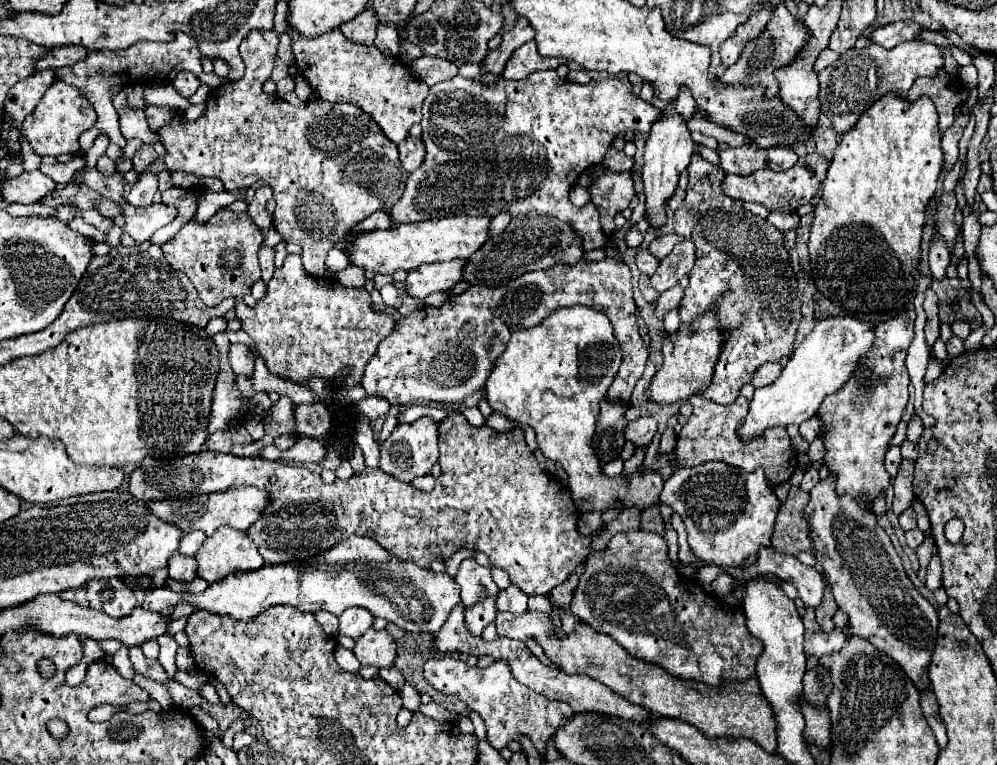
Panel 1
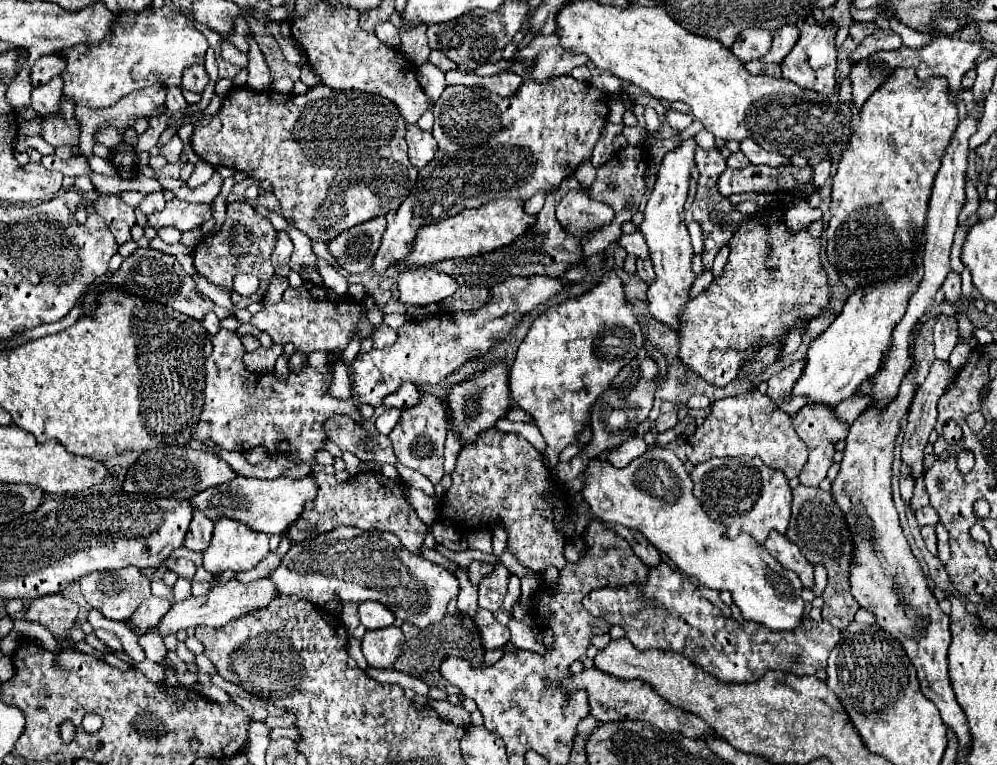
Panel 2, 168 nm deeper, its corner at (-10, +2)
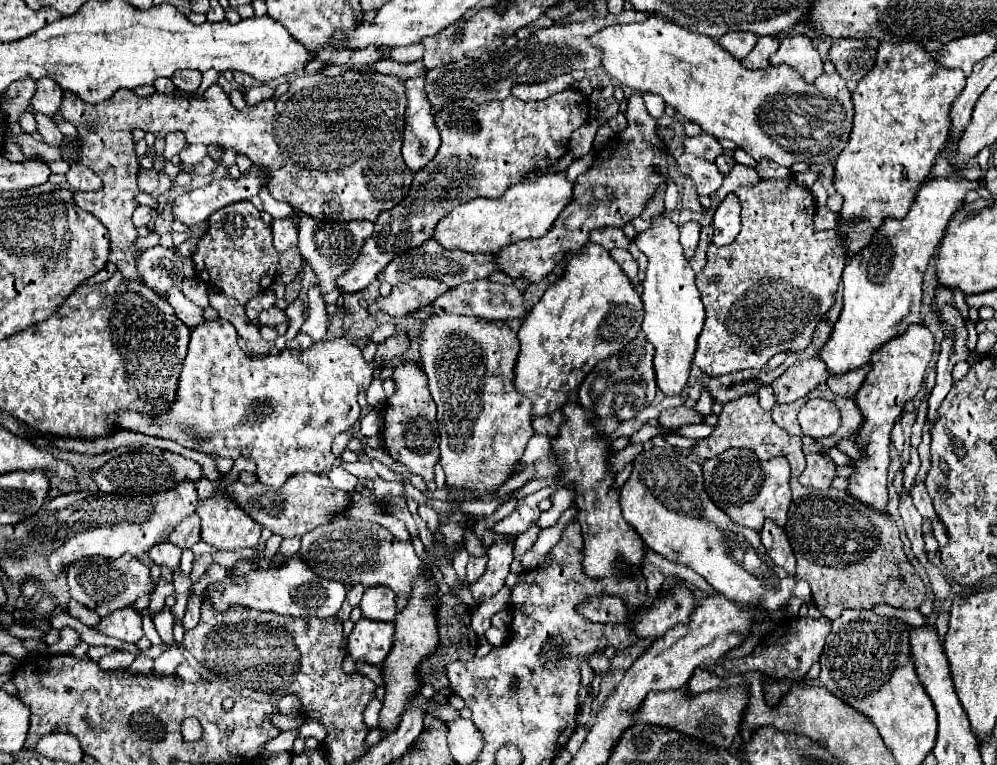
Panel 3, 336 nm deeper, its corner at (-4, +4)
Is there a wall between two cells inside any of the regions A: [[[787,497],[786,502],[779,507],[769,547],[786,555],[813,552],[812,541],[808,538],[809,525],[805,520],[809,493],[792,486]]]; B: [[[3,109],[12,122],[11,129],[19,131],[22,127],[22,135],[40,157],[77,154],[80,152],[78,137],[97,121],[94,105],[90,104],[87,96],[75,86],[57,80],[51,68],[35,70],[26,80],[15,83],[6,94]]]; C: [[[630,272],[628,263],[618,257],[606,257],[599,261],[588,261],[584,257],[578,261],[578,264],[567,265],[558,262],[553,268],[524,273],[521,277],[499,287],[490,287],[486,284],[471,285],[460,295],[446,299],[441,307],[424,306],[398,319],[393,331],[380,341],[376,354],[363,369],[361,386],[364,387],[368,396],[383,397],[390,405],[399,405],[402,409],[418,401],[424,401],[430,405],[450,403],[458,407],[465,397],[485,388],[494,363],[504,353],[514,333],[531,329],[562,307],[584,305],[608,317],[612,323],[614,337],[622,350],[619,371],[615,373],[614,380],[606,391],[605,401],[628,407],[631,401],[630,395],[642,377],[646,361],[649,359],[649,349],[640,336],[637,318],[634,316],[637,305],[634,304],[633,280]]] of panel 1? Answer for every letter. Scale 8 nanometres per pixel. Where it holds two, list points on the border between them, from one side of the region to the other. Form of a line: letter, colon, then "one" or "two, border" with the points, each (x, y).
A: one
B: two, border (56, 80), (43, 93), (37, 105), (21, 122), (21, 126)
C: one

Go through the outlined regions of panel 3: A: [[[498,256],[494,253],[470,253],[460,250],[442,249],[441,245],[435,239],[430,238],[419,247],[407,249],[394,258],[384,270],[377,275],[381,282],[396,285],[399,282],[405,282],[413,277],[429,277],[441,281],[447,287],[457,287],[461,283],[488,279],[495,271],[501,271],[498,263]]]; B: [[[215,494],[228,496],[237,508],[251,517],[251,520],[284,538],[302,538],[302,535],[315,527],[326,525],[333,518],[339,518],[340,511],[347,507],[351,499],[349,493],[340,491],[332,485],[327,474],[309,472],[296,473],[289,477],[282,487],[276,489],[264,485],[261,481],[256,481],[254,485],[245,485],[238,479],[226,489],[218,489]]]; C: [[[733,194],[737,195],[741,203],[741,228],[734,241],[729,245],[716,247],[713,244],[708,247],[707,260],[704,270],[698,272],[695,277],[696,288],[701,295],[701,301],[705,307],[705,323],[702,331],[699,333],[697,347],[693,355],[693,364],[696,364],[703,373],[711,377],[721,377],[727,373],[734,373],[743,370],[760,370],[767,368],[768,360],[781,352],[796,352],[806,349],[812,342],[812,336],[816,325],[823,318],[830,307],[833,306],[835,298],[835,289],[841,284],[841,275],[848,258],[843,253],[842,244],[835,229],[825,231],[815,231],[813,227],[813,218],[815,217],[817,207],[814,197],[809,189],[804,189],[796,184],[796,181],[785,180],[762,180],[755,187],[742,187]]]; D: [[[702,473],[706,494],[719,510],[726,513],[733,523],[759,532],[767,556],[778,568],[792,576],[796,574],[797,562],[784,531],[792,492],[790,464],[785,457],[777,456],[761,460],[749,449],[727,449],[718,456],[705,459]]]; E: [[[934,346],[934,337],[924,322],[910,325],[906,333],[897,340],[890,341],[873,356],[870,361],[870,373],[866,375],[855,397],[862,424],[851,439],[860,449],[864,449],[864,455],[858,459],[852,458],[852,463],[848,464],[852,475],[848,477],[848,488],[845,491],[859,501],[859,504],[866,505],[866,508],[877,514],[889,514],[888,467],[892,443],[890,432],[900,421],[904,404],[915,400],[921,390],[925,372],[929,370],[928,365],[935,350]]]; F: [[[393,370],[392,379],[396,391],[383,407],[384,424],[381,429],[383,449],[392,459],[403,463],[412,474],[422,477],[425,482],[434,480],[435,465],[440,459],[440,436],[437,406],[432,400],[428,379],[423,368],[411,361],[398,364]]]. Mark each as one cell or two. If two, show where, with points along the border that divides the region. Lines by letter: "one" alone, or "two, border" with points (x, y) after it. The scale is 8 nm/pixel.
A: one
B: one
C: one
D: two, border (782, 528), (768, 519), (759, 532)
E: one
F: one

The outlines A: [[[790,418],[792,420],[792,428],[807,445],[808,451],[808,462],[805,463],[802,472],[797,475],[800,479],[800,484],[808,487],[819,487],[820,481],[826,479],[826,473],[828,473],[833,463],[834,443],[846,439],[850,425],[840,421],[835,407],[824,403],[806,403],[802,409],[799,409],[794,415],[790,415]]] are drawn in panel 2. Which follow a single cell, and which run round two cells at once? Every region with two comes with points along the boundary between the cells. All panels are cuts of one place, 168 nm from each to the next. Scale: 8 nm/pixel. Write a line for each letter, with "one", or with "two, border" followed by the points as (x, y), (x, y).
A: one

